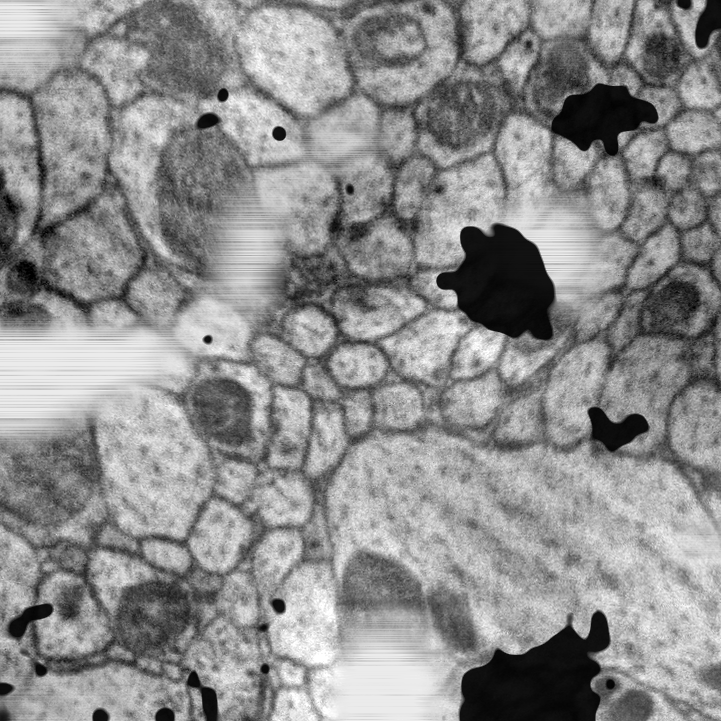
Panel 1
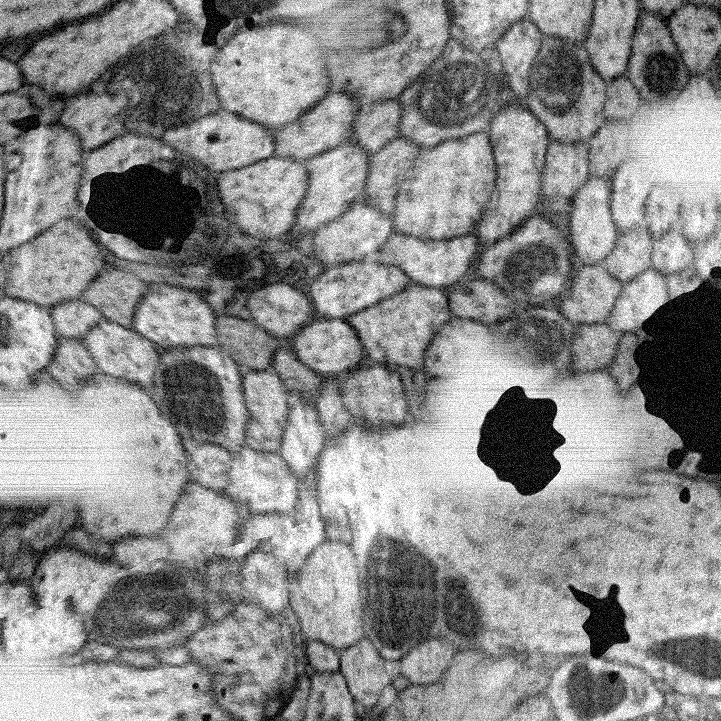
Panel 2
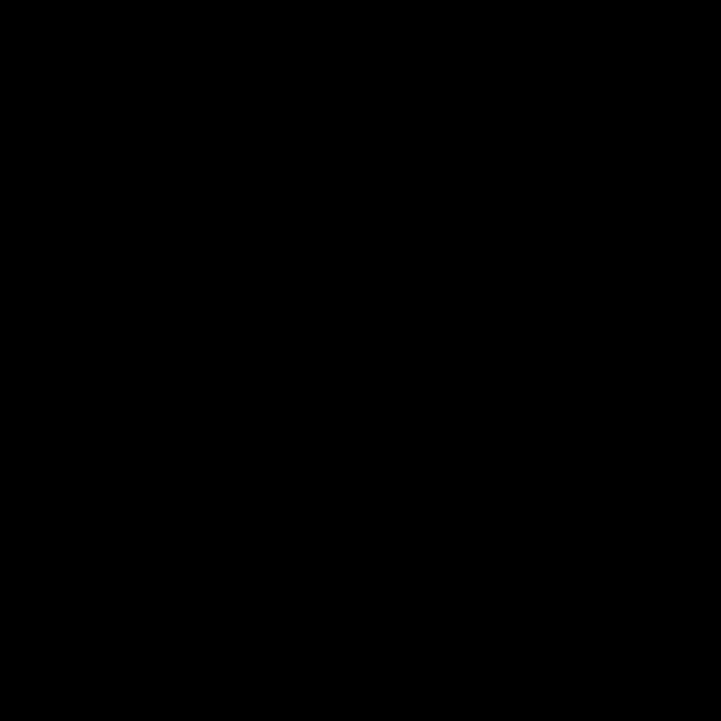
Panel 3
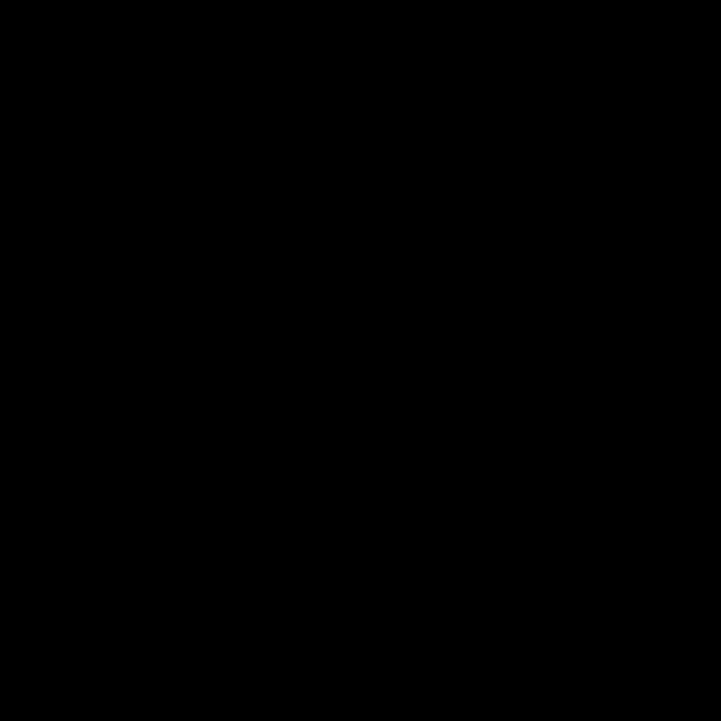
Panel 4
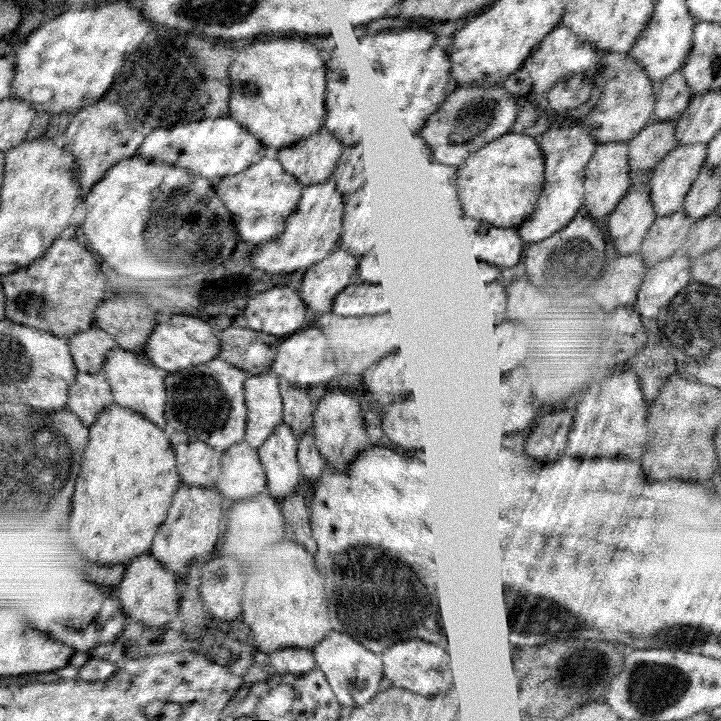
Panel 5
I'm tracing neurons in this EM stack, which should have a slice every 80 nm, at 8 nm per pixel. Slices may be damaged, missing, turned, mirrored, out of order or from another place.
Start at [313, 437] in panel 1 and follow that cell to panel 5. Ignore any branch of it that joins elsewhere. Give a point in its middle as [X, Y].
[279, 456]

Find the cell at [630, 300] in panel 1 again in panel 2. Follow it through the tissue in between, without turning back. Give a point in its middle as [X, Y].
[627, 371]

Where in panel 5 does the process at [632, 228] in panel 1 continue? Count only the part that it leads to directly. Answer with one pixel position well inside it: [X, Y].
[667, 235]

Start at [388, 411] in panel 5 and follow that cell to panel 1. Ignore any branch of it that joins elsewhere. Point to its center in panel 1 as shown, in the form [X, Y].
[476, 403]

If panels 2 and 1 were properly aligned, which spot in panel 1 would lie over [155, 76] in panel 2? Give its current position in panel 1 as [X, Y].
[174, 35]

